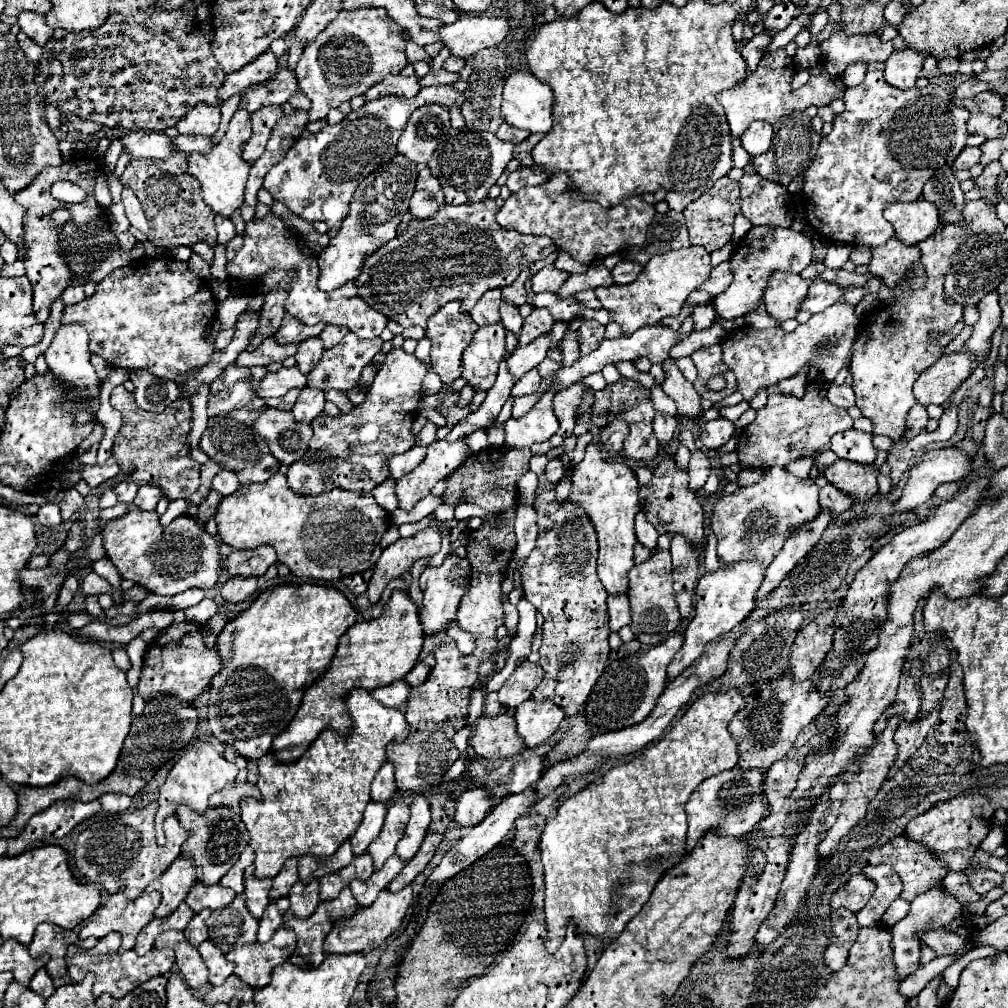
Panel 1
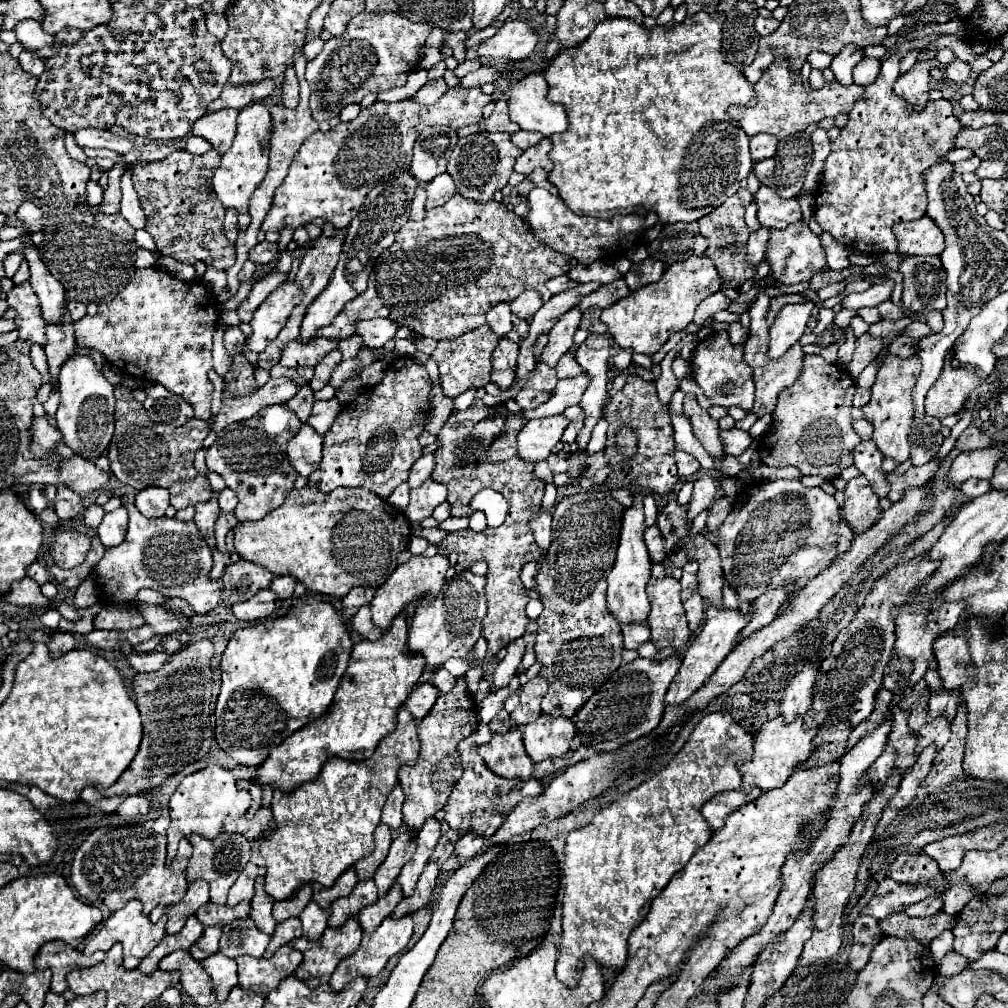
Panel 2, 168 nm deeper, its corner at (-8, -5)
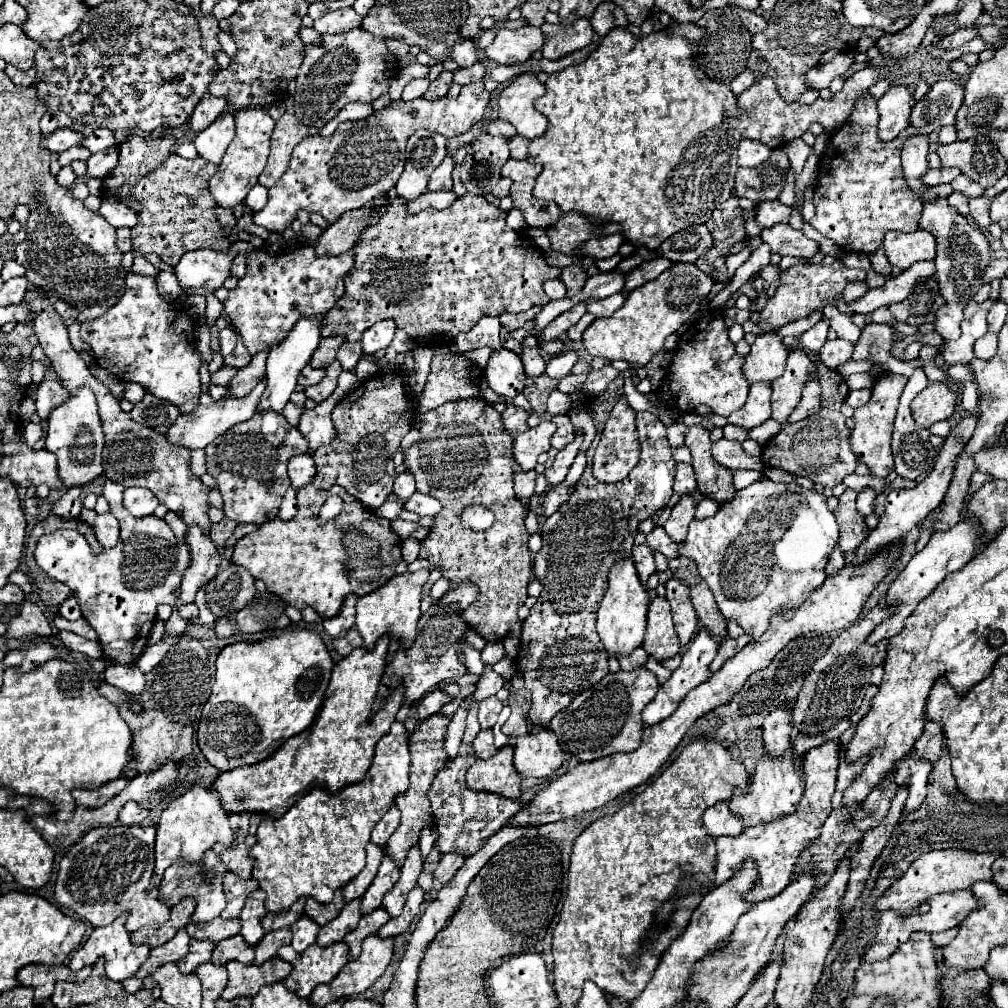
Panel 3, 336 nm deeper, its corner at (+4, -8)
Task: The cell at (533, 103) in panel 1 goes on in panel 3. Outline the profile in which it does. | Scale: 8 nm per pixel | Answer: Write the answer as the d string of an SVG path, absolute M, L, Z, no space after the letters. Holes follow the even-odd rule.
M524 73L516 77L500 93L500 119L516 127L518 135L528 139L544 135L548 121L534 109L534 101L546 93L546 87L536 79L534 73Z

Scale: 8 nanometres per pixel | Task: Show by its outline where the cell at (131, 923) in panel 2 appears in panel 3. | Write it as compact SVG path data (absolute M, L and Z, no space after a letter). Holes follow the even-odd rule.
M120 915L120 917L118 917L116 921L112 921L110 925L96 927L96 929L92 931L92 935L88 937L88 941L84 941L84 943L76 949L76 953L72 955L68 967L70 967L72 971L78 971L78 969L82 969L82 967L86 967L86 965L94 965L98 957L104 957L104 959L106 959L106 969L108 969L108 979L122 983L122 981L128 979L130 975L136 975L136 971L140 969L140 965L148 959L150 947L134 947L134 945L130 943L130 933L126 931L124 921L126 921L126 915Z

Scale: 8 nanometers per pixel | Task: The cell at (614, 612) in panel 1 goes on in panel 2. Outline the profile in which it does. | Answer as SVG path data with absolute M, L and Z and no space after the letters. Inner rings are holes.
M646 622L622 624L622 636L624 636L624 648L636 650L642 642L650 640L650 628L646 626Z

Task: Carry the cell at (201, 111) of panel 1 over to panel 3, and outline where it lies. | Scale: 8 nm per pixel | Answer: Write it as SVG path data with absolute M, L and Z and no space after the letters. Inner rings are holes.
M226 111L210 127L206 127L202 133L196 135L194 145L196 145L200 157L218 165L226 153L226 147L234 139L234 135L236 135L234 115Z

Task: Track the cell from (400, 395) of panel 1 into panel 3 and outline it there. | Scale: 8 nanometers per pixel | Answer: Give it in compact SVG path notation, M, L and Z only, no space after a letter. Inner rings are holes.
M398 373L374 375L370 381L360 383L354 389L352 397L344 397L338 405L346 405L346 411L342 407L336 407L332 413L332 421L338 431L336 439L312 453L312 459L320 469L312 485L318 489L340 485L360 503L376 509L392 493L392 485L396 479L392 457L400 449L402 437L412 429L412 421L416 415L414 405L406 395L402 377ZM338 463L346 463L346 471L330 471L338 467Z

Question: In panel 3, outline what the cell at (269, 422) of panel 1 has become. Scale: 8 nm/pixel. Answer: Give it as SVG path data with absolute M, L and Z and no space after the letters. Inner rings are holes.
M298 455L296 459L290 459L288 475L290 475L294 491L312 483L312 479L316 475L316 465L312 463L312 457L310 455Z

